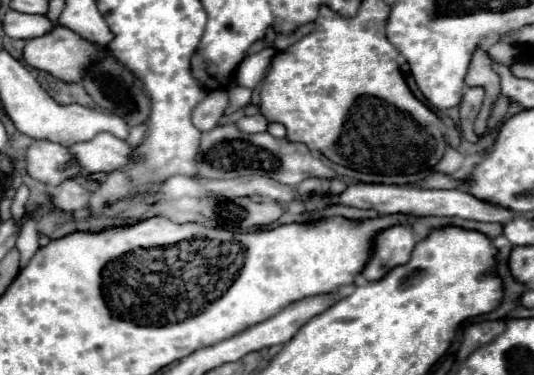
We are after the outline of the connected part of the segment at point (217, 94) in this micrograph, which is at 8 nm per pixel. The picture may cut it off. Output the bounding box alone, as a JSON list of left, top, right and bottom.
[193,89,229,131]

